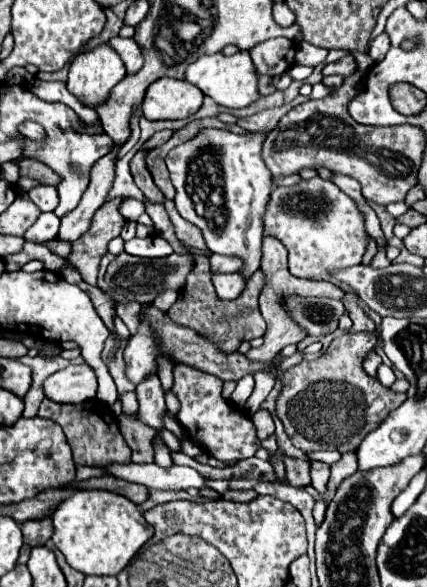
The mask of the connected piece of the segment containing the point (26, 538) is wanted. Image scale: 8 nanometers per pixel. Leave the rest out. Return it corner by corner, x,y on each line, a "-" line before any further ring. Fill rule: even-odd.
50,515
36,519
36,521
26,521
26,523
20,525
23,534
23,546
18,564
26,565
30,557
30,549
34,549
36,545
44,545
46,539
50,539
52,525
48,525
48,523
50,523
-
38,539
42,543
38,543

